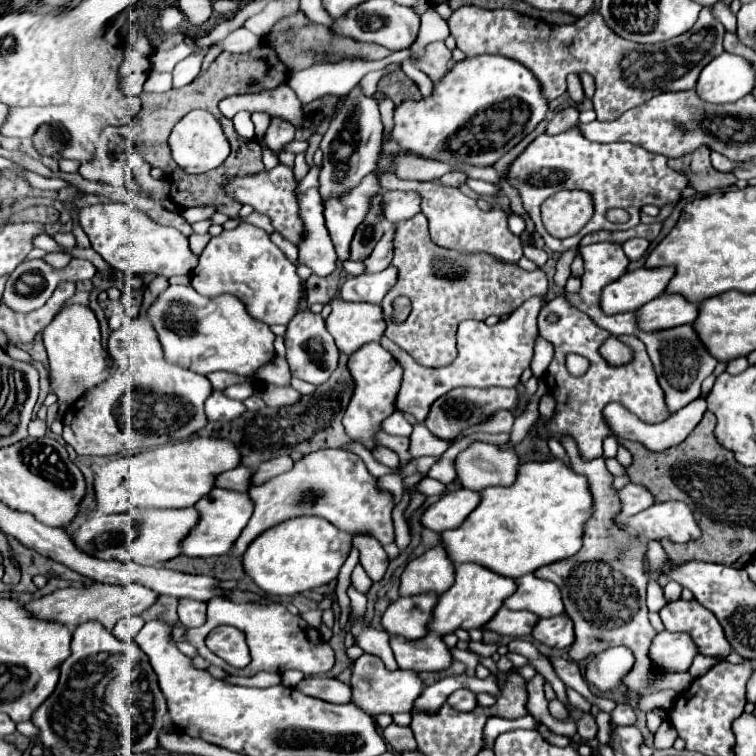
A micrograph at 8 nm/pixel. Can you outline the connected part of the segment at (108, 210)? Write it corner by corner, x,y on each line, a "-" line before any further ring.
96,203
96,205
88,205
80,209
80,225
86,231
90,245
96,253
102,255
102,259
112,267
118,269
130,277
136,275
144,275
144,273
152,273
152,275
164,275
164,277
172,277
172,275
190,275
194,271
194,267
198,265
198,255
192,253
188,237
182,235
178,229
174,227
164,227
158,225
156,221
152,221
146,213
138,211
134,205
128,203

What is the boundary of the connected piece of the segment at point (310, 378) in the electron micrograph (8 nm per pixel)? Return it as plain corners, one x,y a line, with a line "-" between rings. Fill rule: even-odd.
312,311
296,313
292,317
292,321
288,323
284,345
286,345
286,359
290,365
290,371
294,377
298,377
302,381
322,385
338,365
336,363
338,361
338,349
334,345
332,335
324,327
322,315
318,315
318,313
312,313

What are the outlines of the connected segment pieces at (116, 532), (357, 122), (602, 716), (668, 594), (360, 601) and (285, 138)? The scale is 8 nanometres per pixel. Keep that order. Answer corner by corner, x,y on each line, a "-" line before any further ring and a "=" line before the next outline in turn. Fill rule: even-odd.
194,507
188,509
130,509
120,515
100,515
88,519
80,525
72,541
74,545
92,557
98,559
116,559
116,561
132,561
138,565
162,565
168,559
178,555
178,543
188,535
190,527
194,527
198,519
198,511
=
356,85
346,95
346,99
338,105
336,113
330,119
330,127
322,137
320,149
324,151
324,167
320,175
320,195
338,197
346,193
350,187
356,187
364,175
374,171
374,163
378,161
380,145
382,145
384,125
380,119
378,103
372,97
362,93
362,87
=
598,713
596,715
596,723
598,723
598,739
600,743
608,743
608,723
610,723
610,715
608,713
=
668,581
668,585
664,587
664,597
666,597
666,603
678,601
678,599
680,599
680,593
682,593
682,587
680,587
676,581
=
352,585
348,587
348,597
352,601
352,613
354,613
354,619
358,619
364,611
366,611
366,597
362,593
358,593
=
272,117
264,141
270,149
274,149
278,153
286,143
290,143
294,139
294,131
296,131
296,127
290,121
286,121
282,117

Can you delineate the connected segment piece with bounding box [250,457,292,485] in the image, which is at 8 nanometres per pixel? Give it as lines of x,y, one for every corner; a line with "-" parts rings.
276,457
276,459
270,459
266,463
260,463
258,469
254,469
254,477
250,479
250,485
262,485
264,481
268,481
270,477
282,473
282,471
288,471
292,467
292,459
290,457

